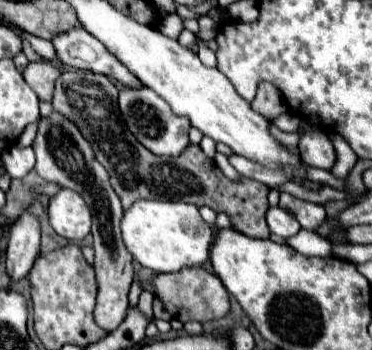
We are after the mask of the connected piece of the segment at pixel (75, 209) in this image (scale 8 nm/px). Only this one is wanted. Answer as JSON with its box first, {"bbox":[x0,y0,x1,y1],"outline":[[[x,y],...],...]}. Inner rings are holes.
{"bbox":[48,190,90,240],"outline":[[[58,190],[50,198],[48,220],[54,232],[68,240],[84,240],[90,234],[90,210],[74,190]]]}

